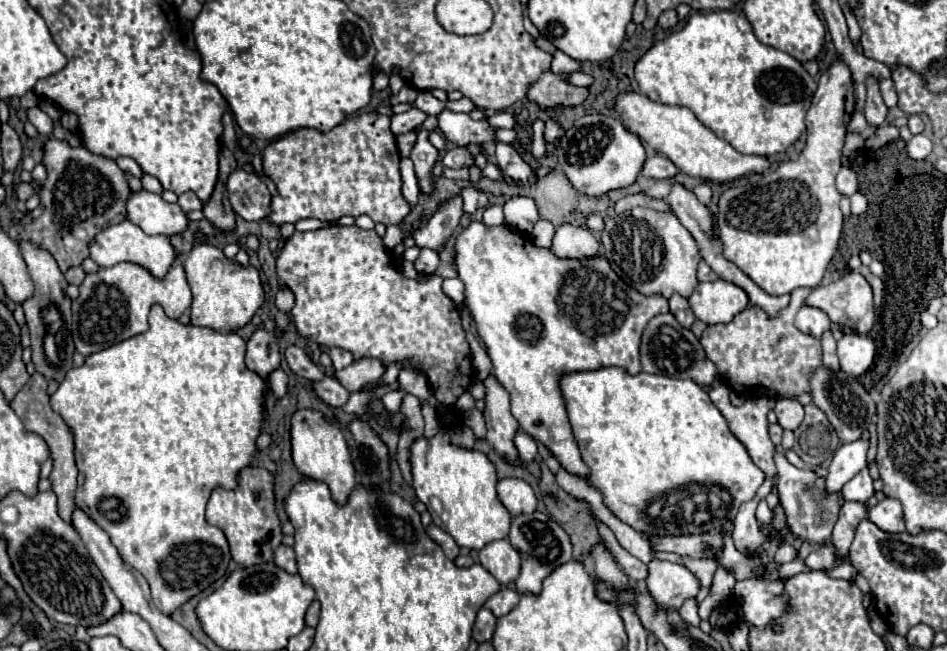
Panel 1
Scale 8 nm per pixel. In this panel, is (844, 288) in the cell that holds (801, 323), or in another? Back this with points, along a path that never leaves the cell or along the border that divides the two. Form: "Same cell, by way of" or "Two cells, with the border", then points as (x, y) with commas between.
Two cells, with the border (806, 303), (808, 304), (808, 306), (820, 308), (821, 311), (826, 312), (826, 314), (828, 314), (829, 316), (829, 319), (832, 321), (833, 325)

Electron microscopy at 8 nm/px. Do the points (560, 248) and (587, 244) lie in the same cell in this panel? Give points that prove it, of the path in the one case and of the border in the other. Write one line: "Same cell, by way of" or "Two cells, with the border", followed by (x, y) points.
Same cell, by way of (573, 244)

